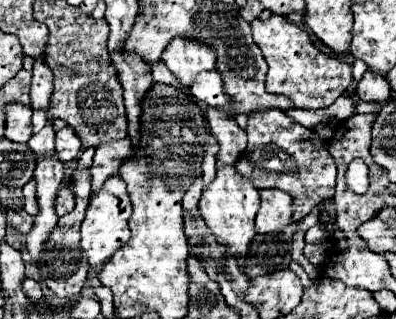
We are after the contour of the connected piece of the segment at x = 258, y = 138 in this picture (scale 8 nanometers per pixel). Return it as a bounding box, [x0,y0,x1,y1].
[234,109,336,221]

